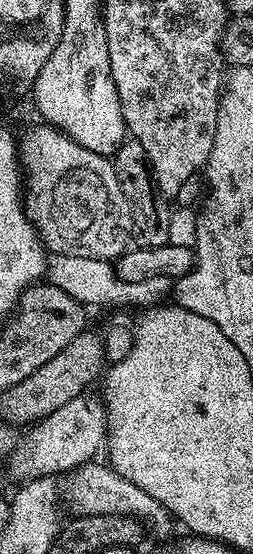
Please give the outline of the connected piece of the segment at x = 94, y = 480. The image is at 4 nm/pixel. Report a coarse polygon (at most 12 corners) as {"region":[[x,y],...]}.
{"region":[[91,462],[69,473],[75,517],[133,516],[158,536],[172,517],[152,494]]}

